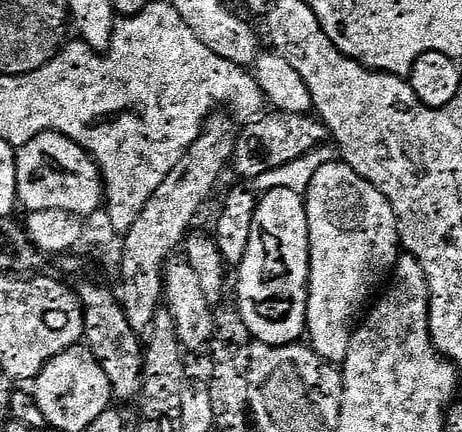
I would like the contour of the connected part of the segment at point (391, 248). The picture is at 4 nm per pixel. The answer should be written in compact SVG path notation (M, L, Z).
M343 162L324 164L313 174L312 181L308 184L308 192L306 191L306 203L310 230L306 340L309 340L307 343L311 351L317 357L321 356L321 361L329 360L330 363L340 366L352 345L352 334L358 317L365 311L369 301L377 295L376 287L380 283L383 285L391 277L396 261L401 259L400 222L387 198L366 178L359 176L349 164Z

